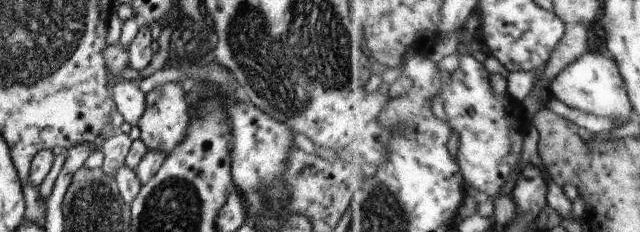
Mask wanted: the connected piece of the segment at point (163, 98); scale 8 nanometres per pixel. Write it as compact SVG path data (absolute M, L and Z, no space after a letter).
M166 83L146 94L147 109L140 119L140 140L148 150L168 155L186 138L190 124L190 105L188 95L180 83Z

